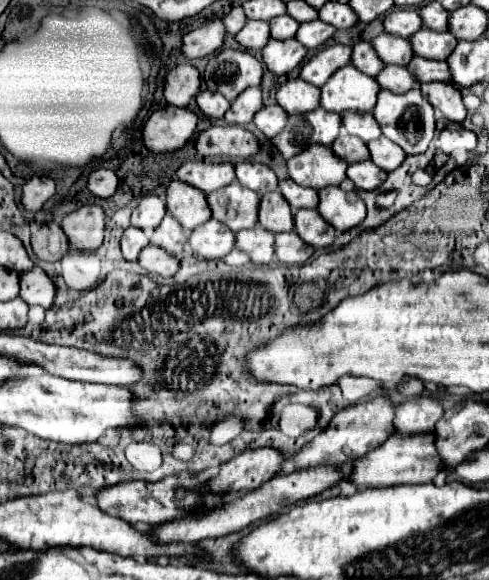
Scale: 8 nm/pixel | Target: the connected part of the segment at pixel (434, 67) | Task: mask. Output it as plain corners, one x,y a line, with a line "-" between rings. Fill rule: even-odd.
412,57
408,63
408,69
418,77
418,83
430,83
430,81
450,81
448,63
444,61
426,61
424,57

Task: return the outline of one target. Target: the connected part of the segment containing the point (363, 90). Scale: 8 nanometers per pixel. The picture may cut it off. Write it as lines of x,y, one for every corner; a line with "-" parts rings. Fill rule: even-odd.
344,65
322,87
320,107
332,113
342,113
344,109
368,113
374,109
378,91
380,87
374,77
366,77
354,65

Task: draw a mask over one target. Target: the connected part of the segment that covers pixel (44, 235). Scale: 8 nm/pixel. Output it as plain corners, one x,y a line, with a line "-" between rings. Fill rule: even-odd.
54,221
42,225
36,233
32,233
30,243
34,255
44,261
60,261
68,251
68,239
60,225

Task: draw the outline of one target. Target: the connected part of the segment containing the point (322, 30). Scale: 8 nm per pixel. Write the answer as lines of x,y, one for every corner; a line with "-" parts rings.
316,19
316,21
310,21
310,23
302,23
298,27
296,39
302,45
306,45
306,49
318,49
320,45
324,45
334,35
334,31
336,29
332,25
326,25
320,19

